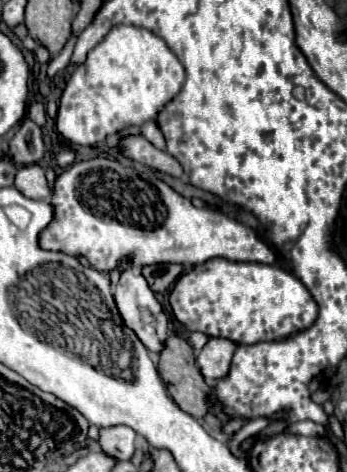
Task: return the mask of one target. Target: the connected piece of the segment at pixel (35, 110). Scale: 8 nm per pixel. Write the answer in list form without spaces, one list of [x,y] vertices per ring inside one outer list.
[[[33,102],[31,106],[29,106],[29,118],[39,126],[39,128],[43,128],[45,124],[47,124],[47,114],[45,114],[45,106],[43,104],[37,104],[37,102]]]

